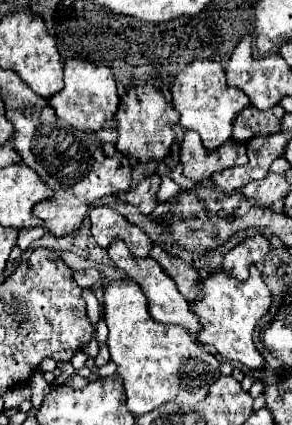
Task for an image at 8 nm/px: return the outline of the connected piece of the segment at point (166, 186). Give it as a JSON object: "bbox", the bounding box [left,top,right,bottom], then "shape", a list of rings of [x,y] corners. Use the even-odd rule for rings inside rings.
{"bbox":[159,177,181,203],"shape":[[[163,177],[163,183],[161,183],[161,189],[159,189],[159,203],[163,203],[165,199],[177,195],[181,191],[181,187],[171,179],[171,177]]]}

